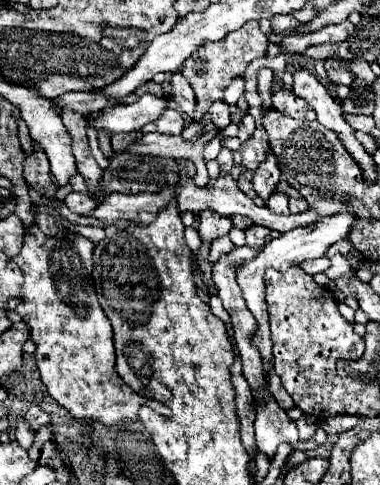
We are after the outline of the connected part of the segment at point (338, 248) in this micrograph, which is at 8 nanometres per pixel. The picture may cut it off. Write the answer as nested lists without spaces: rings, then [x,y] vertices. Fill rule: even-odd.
[[[340,240],[328,248],[326,251],[326,258],[330,260],[336,254],[351,254],[351,250],[349,250],[349,248],[353,248],[353,244],[351,244],[351,242]]]

